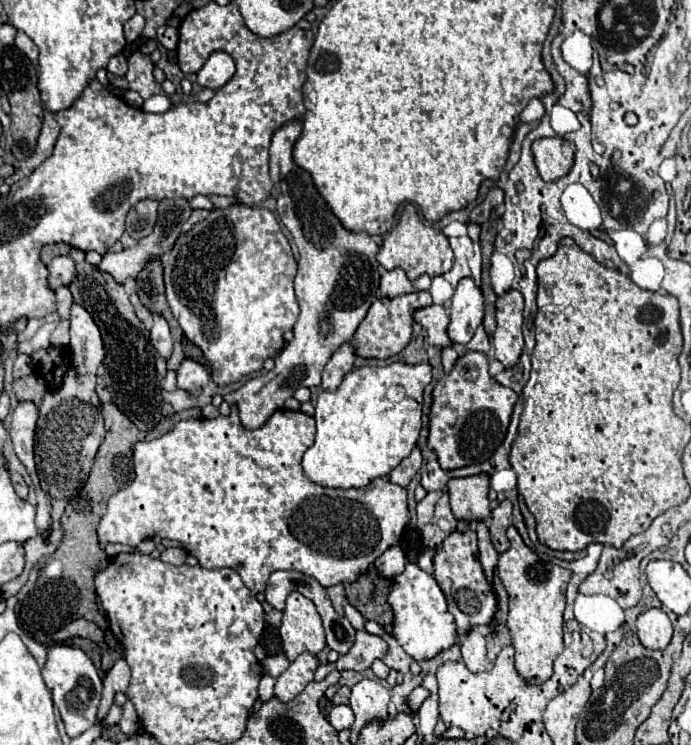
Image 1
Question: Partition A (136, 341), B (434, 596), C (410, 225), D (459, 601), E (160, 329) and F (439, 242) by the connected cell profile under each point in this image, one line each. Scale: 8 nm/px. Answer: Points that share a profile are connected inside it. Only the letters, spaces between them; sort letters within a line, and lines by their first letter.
A
B
C F
D
E

